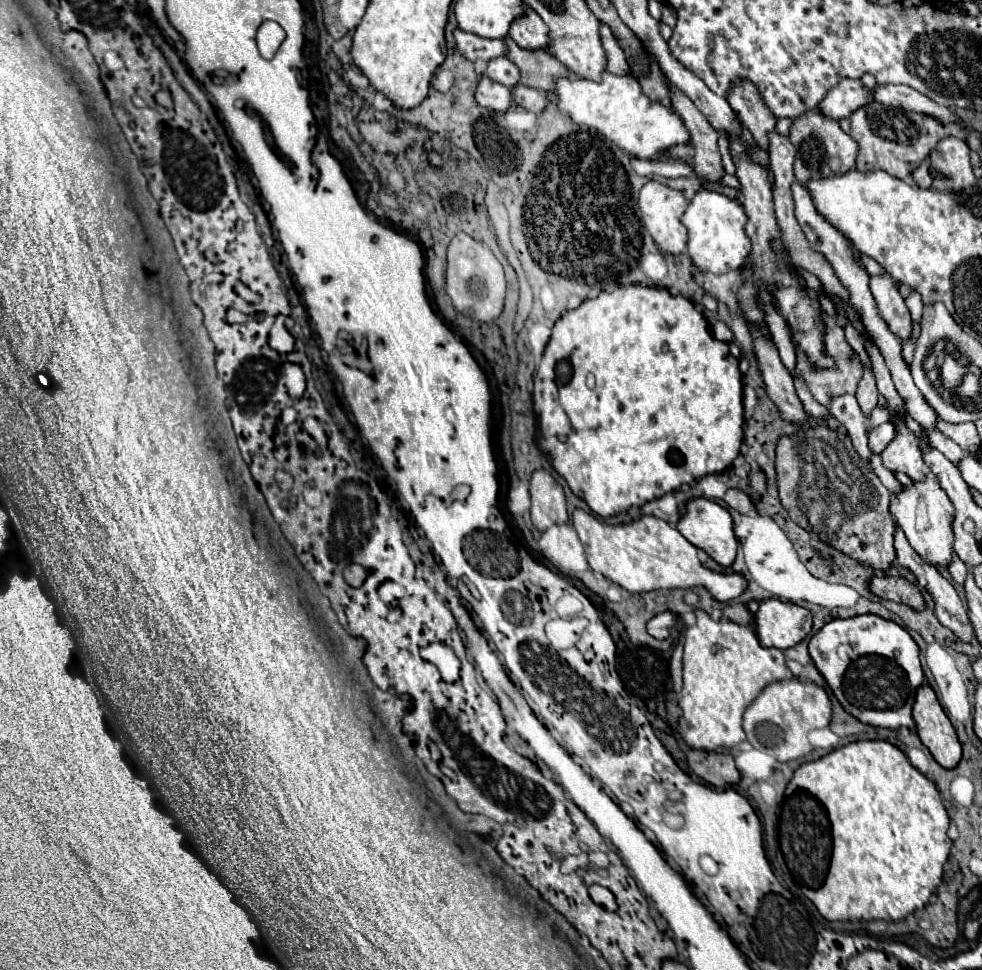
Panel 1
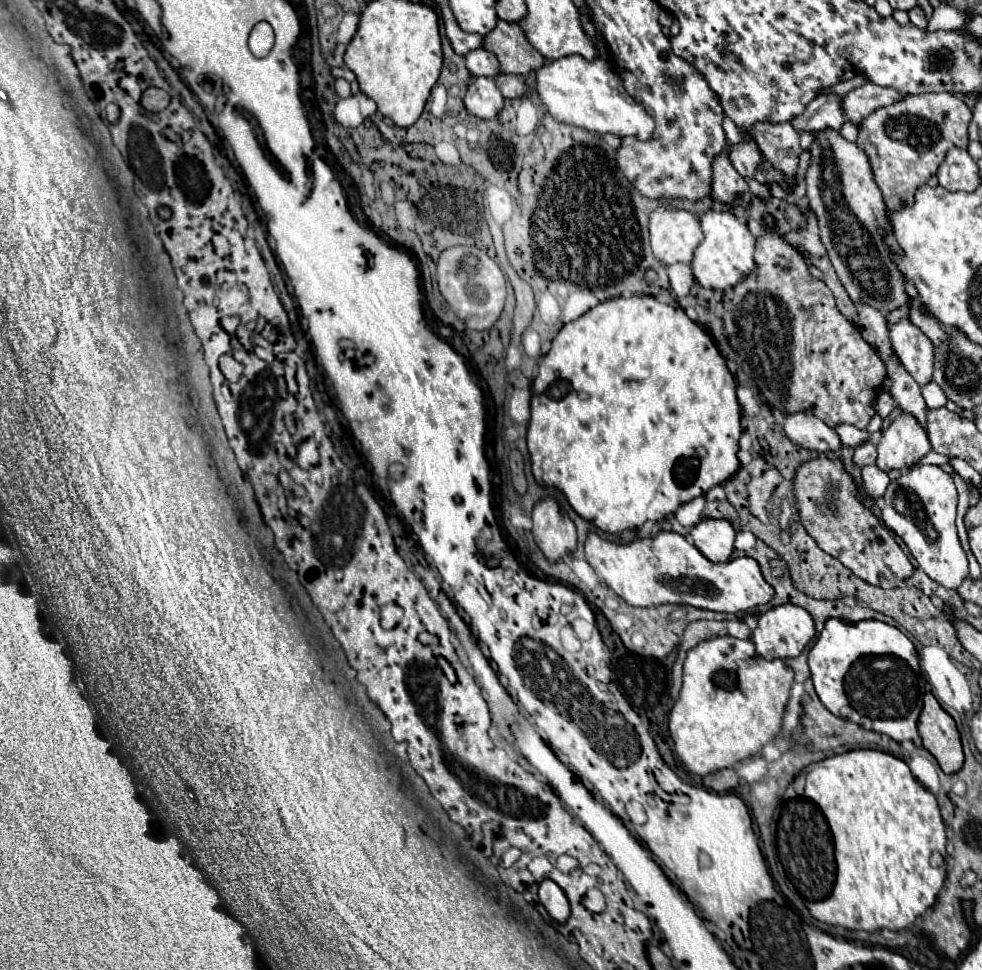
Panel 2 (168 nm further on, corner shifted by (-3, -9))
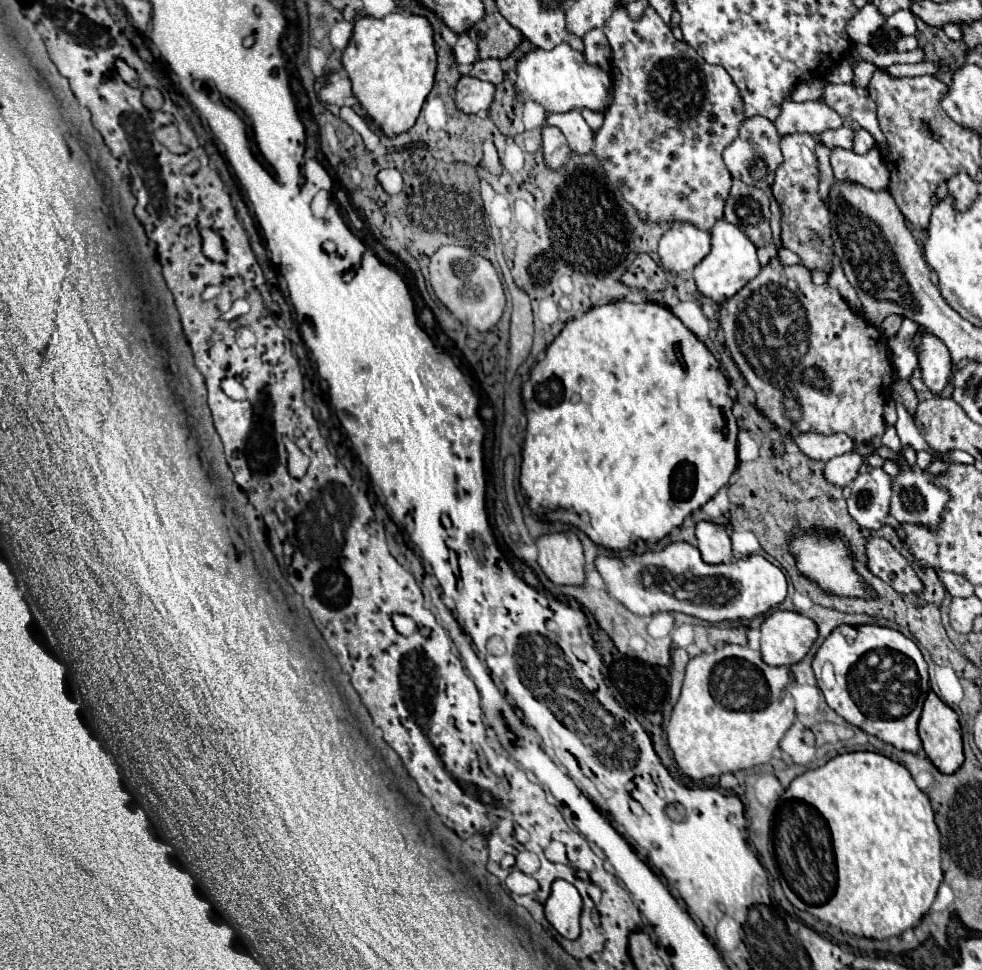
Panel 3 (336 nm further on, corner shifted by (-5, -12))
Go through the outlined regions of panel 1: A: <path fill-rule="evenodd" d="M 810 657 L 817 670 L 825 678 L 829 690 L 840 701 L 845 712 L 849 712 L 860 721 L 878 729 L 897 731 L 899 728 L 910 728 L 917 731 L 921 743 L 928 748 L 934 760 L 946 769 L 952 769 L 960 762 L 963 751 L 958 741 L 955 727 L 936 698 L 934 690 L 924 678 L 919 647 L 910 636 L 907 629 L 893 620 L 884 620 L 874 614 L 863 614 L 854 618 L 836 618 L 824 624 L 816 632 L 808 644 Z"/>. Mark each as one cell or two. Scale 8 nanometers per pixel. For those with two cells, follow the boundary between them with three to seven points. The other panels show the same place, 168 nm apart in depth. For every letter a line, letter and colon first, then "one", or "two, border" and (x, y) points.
A: two, border (925, 683), (915, 692), (911, 709), (911, 716), (917, 730)

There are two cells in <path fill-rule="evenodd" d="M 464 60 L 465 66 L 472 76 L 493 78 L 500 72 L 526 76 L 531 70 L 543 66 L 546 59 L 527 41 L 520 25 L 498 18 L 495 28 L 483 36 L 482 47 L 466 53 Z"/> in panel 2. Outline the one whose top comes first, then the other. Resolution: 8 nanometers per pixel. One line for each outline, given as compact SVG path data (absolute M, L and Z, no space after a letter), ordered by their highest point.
M498 18L495 28L483 36L482 48L497 57L500 72L507 74L526 76L531 70L536 70L543 66L546 60L543 55L527 41L527 37L525 37L525 33L521 30L520 25L512 24L512 22L505 21L501 18Z
M482 47L466 53L464 60L465 66L472 76L493 78L500 73L497 57Z

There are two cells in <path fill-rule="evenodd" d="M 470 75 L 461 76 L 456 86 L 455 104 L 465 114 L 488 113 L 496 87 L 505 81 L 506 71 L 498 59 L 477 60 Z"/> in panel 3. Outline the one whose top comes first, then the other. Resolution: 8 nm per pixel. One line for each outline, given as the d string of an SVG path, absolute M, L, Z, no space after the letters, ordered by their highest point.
M479 59L471 66L470 71L470 76L490 82L490 84L494 84L495 87L505 81L507 73L502 67L502 61L498 59Z
M463 75L456 86L455 104L465 114L485 115L493 104L495 91L494 84Z

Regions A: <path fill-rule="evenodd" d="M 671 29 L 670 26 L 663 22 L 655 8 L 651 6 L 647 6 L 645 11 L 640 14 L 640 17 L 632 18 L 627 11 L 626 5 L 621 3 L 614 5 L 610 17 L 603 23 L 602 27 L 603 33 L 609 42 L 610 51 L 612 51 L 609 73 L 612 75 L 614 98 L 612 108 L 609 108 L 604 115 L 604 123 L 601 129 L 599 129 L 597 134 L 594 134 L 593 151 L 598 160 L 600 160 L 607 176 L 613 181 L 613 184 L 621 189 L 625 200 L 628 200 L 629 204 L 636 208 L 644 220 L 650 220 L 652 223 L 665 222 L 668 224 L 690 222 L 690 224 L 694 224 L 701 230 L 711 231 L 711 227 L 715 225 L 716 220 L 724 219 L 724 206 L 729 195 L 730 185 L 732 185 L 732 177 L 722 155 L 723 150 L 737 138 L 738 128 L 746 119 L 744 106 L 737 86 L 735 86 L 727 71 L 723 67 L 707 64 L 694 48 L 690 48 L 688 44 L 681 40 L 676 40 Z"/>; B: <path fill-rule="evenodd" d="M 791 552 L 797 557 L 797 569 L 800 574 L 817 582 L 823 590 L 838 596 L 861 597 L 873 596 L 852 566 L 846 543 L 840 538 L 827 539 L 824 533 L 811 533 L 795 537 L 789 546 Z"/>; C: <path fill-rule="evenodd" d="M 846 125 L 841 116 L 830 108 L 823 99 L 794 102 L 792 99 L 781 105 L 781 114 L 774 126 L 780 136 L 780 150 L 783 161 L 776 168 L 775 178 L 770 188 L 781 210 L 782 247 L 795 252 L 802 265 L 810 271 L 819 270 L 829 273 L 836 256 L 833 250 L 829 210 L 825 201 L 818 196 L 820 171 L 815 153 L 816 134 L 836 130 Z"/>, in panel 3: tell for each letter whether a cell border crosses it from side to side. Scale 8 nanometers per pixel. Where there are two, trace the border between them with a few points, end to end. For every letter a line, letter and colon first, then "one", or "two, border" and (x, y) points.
A: one
B: one
C: two, border (780, 137), (795, 132), (810, 133), (814, 137)

